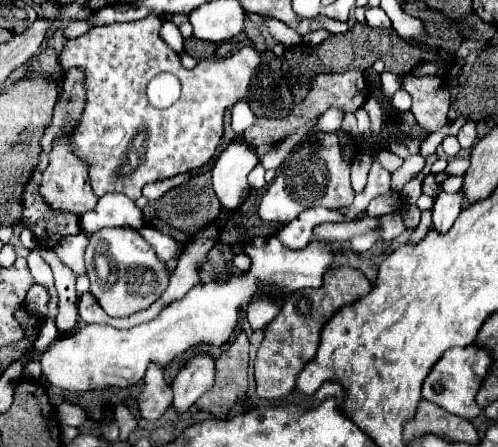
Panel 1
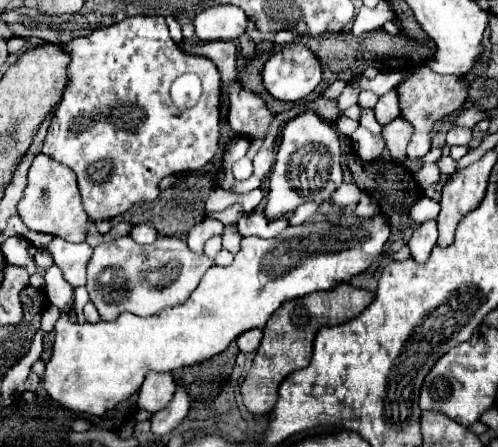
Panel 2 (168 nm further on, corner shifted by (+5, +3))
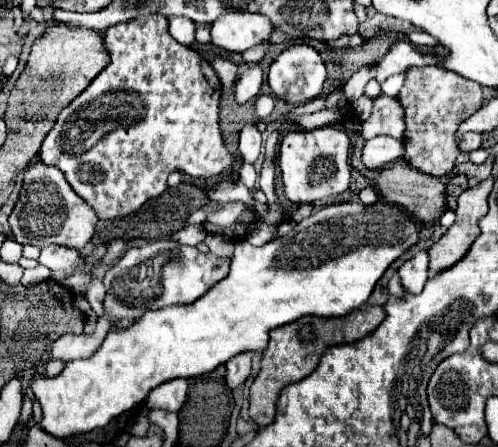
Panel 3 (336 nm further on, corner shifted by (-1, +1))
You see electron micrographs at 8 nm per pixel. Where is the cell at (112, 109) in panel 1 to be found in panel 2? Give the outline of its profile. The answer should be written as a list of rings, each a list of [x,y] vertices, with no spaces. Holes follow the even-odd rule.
[[[130,16],[88,36],[70,40],[62,48],[70,54],[68,86],[48,128],[42,152],[76,172],[84,210],[90,220],[106,220],[126,212],[136,202],[154,200],[158,196],[158,182],[164,176],[200,170],[214,158],[220,138],[220,72],[212,60],[182,52],[170,38],[164,16]],[[184,72],[198,74],[204,92],[196,106],[178,110],[170,98],[170,84]]]

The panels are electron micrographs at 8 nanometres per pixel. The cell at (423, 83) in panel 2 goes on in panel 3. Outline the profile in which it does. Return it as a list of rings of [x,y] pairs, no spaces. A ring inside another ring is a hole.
[[[438,66],[408,68],[406,82],[398,92],[398,100],[404,108],[404,160],[430,176],[446,176],[456,166],[456,156],[460,154],[456,142],[458,126],[472,116],[482,106],[482,86],[466,80],[450,70]]]

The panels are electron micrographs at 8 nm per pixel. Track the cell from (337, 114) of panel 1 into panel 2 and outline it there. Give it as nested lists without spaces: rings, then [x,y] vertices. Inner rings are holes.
[[[350,80],[348,88],[344,88],[344,92],[338,98],[338,110],[340,110],[340,114],[344,114],[344,110],[348,110],[350,106],[354,106],[358,102],[358,94],[360,94],[358,80]]]

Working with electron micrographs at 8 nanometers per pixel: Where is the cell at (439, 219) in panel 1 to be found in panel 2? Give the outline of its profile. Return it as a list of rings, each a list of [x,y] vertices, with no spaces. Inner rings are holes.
[[[436,220],[422,222],[422,226],[414,230],[414,234],[412,234],[410,242],[408,242],[412,258],[418,260],[418,262],[424,262],[428,258],[428,254],[432,252],[434,244],[436,244],[436,236],[438,236]]]

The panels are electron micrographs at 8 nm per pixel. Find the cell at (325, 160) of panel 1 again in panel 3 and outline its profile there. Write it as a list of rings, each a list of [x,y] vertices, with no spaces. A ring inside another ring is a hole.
[[[322,126],[308,132],[288,132],[280,144],[278,164],[282,170],[282,182],[288,200],[306,204],[338,196],[350,186],[350,138],[336,126]]]

